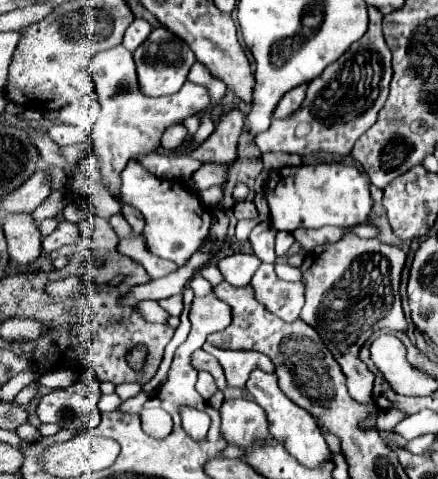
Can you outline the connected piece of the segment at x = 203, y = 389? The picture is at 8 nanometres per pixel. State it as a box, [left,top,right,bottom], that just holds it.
[196,371,218,399]

